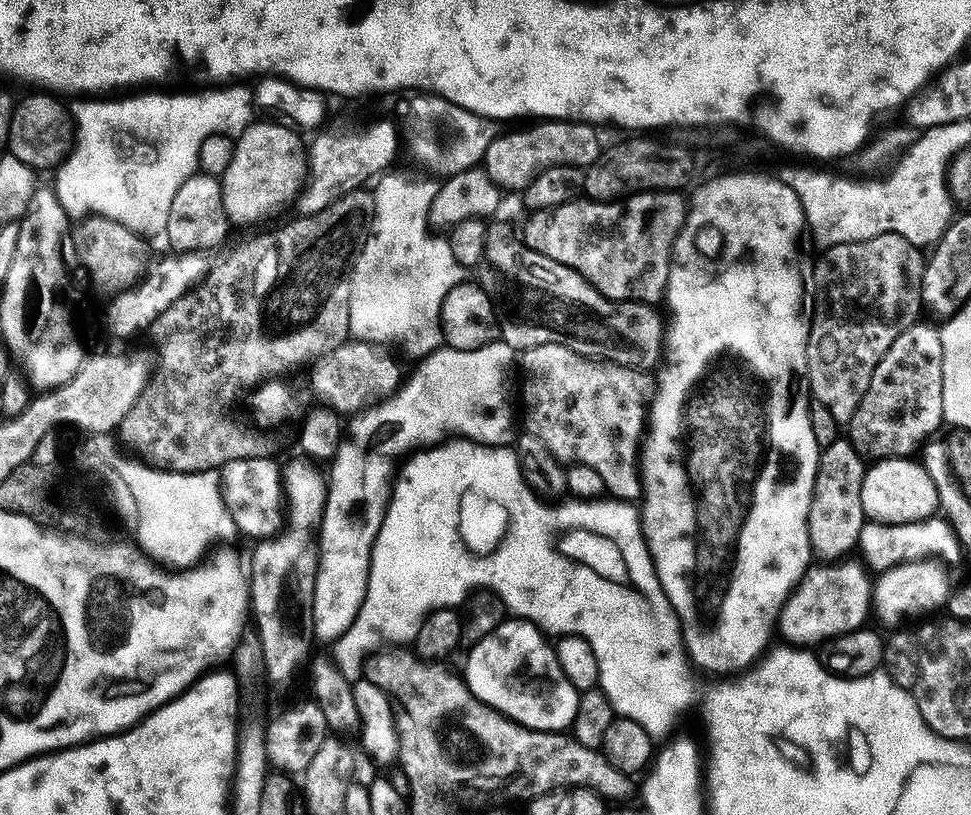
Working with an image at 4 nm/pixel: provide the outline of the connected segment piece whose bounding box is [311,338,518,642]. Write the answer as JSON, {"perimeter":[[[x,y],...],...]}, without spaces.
{"perimeter":[[[497,338],[491,344],[469,352],[459,352],[456,348],[444,346],[429,353],[423,360],[424,365],[409,380],[407,377],[391,396],[355,413],[349,419],[352,420],[349,424],[347,421],[347,438],[341,439],[331,459],[332,474],[326,478],[328,496],[324,500],[324,514],[320,517],[318,525],[320,544],[318,543],[318,563],[312,599],[311,631],[314,636],[316,632],[320,640],[335,642],[354,622],[364,601],[374,538],[382,524],[384,511],[388,508],[390,485],[401,457],[423,446],[434,446],[451,436],[489,446],[508,446],[513,443],[512,367],[515,364],[517,367],[518,364],[517,349]]]}

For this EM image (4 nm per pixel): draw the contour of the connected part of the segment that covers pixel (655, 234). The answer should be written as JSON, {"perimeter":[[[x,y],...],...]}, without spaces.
{"perimeter":[[[679,191],[640,192],[637,196],[625,196],[619,202],[577,198],[557,208],[542,208],[532,216],[522,228],[522,239],[530,250],[562,262],[574,270],[586,282],[590,282],[600,293],[611,300],[639,300],[641,302],[663,301],[668,286],[668,275],[674,263],[674,249],[685,221],[689,215],[689,205]]]}

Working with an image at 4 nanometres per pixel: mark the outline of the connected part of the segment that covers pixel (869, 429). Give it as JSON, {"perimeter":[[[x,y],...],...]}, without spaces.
{"perimeter":[[[919,320],[907,327],[894,340],[890,350],[883,355],[874,368],[866,394],[859,403],[847,427],[847,435],[851,444],[858,450],[861,457],[870,462],[882,459],[904,458],[917,448],[943,425],[942,410],[942,340],[939,327],[926,320]]]}

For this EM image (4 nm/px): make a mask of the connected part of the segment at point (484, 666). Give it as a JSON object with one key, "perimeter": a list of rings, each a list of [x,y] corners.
{"perimeter":[[[505,619],[486,638],[467,649],[468,661],[462,675],[482,703],[508,717],[515,724],[535,732],[564,732],[571,729],[578,710],[580,693],[570,686],[562,666],[558,666],[556,649],[549,637],[531,620]]]}

